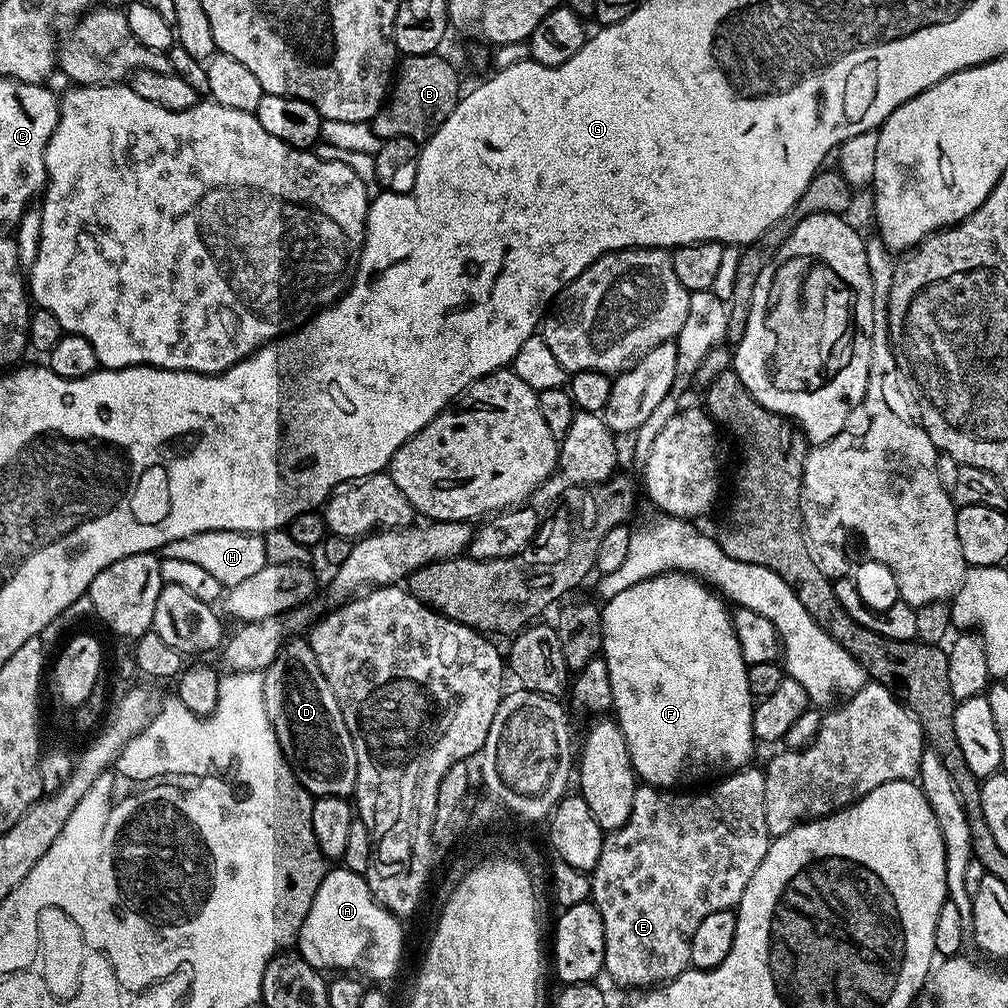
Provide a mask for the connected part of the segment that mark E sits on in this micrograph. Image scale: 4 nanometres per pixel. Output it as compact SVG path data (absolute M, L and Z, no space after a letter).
M749 766L747 768L740 769L739 772L733 772L725 775L721 784L716 784L713 788L708 788L705 792L680 792L684 790L661 790L652 787L650 784L641 783L634 790L634 806L630 806L630 818L622 825L618 830L607 833L602 842L602 854L598 858L598 866L592 869L590 873L590 879L592 882L592 895L590 897L591 903L595 904L598 914L602 914L602 926L604 927L604 972L606 976L609 976L616 984L621 984L624 988L640 988L636 990L647 990L657 987L661 984L668 983L669 980L678 978L684 972L689 971L692 959L690 958L690 942L694 938L694 930L698 930L698 925L702 922L702 918L707 918L709 914L714 914L714 910L726 910L727 908L735 909L740 903L742 894L746 890L746 886L750 882L750 878L754 878L754 870L758 870L758 866L762 862L762 858L766 858L766 850L770 843L770 837L768 834L768 827L766 826L766 782L764 781L763 771L756 766Z

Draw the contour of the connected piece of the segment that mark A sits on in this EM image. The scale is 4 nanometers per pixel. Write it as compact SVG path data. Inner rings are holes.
M343 866L325 871L322 882L314 894L314 902L310 902L310 910L306 910L306 918L300 927L300 933L294 941L300 959L305 960L317 970L324 968L340 968L341 973L363 974L369 981L388 980L400 968L400 955L404 952L404 928L401 917L388 912L374 898L367 879Z

